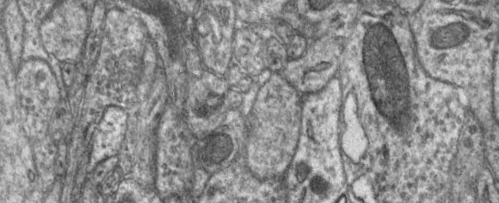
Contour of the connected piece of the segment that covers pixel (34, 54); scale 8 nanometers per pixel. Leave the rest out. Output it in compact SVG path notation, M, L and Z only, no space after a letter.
M26 21L24 24L24 37L22 49L22 61L29 59L42 59L48 63L54 73L58 86L62 92L62 99L66 99L68 88L65 86L62 76L62 63L49 54L43 47L40 36L40 24Z

